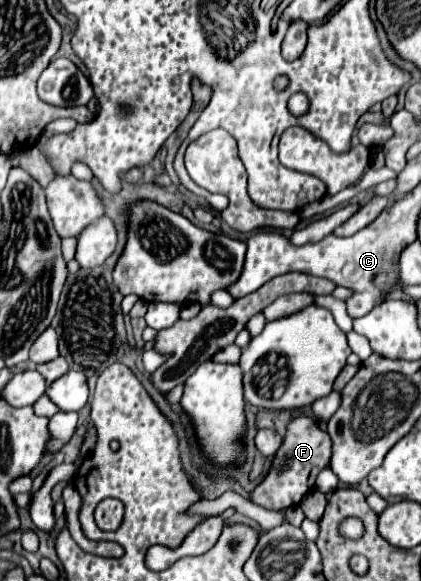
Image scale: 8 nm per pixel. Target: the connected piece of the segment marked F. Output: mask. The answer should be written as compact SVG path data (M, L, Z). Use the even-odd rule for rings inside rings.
M298 416L290 420L286 428L286 436L282 446L272 458L272 466L264 480L250 492L250 502L270 508L270 510L286 510L290 506L298 506L302 498L314 490L314 482L318 474L328 466L332 456L332 440L326 430L318 426L318 422L310 416Z

